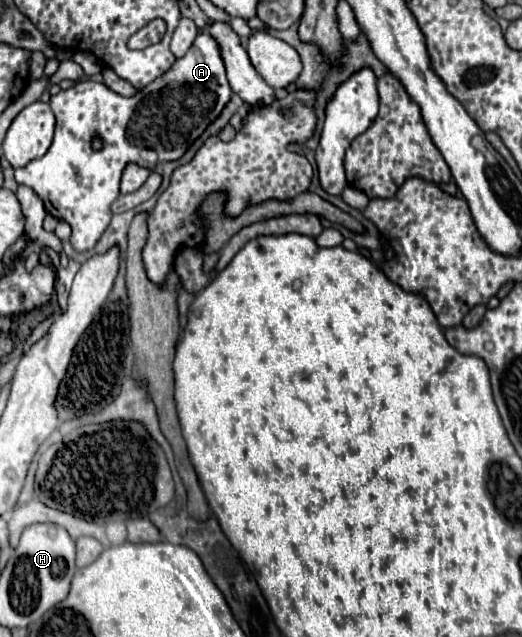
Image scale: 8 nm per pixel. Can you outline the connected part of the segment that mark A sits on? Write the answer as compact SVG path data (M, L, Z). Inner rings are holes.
M202 31L198 33L196 41L184 57L176 59L164 75L136 91L136 95L132 97L122 97L108 89L104 83L96 81L78 81L74 87L52 95L50 107L56 115L54 141L44 157L34 159L28 165L16 169L16 181L20 185L32 187L36 195L44 201L48 213L72 225L70 243L76 251L88 251L96 245L96 241L112 219L110 205L118 197L124 167L128 163L136 163L144 169L154 171L160 163L178 161L204 133L204 129L220 117L230 97L232 89L228 87L228 79L224 75L224 59L220 59L220 45L216 43L216 39L212 39L212 35L208 35L208 31ZM94 139L102 141L102 149L92 149Z

